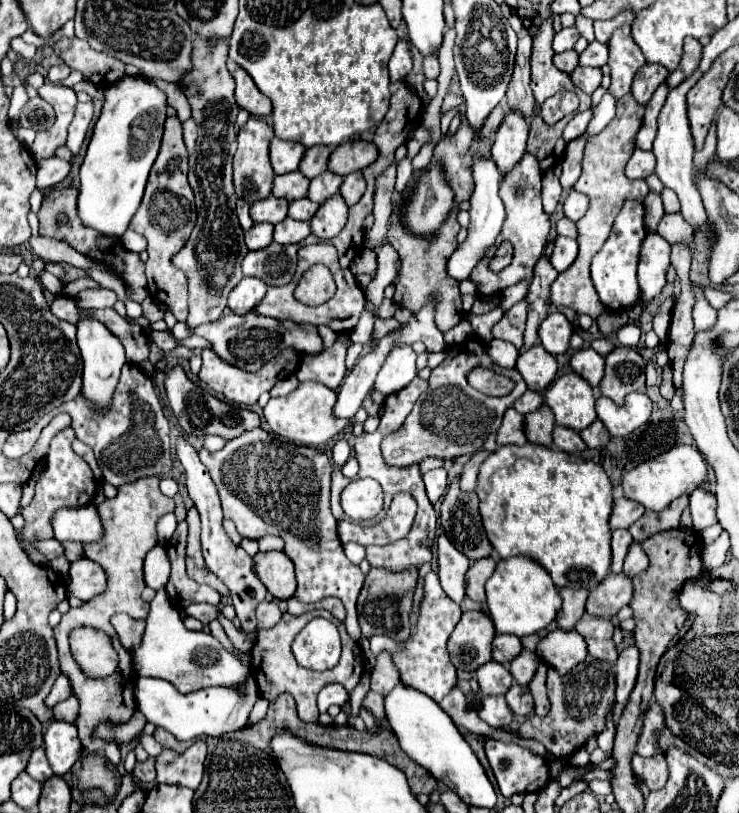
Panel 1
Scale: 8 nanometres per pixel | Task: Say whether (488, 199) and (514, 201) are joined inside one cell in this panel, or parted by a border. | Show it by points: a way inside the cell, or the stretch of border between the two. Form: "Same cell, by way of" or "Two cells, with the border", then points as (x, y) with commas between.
Two cells, with the border (495, 245), (496, 238), (500, 235), (502, 226), (504, 225), (507, 216), (505, 206), (502, 200)

